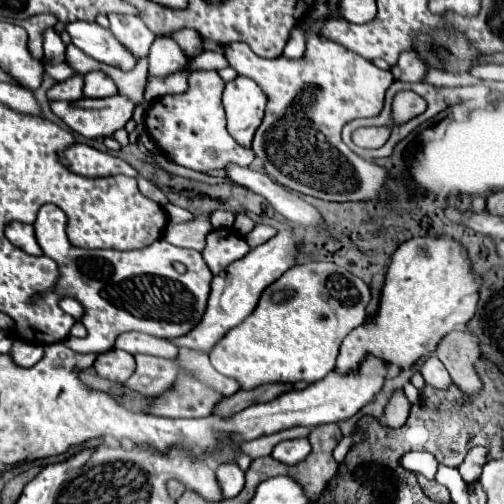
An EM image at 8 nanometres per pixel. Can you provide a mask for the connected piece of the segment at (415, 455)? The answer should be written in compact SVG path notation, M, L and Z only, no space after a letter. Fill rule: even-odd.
M419 451L407 453L407 455L401 459L401 465L403 465L405 469L415 467L415 469L411 469L411 471L413 471L413 473L421 473L421 475L425 475L427 479L433 479L435 473L437 473L437 467L439 467L437 459L435 459L431 453L419 453Z

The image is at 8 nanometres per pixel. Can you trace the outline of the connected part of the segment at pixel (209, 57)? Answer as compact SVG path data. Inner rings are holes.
M201 53L193 59L193 63L189 63L191 69L189 71L195 71L195 69L223 69L229 65L229 61L225 59L223 53Z

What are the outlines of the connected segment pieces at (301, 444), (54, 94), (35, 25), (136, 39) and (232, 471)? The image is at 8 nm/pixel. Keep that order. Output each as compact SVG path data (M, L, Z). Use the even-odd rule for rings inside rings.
M291 439L291 441L277 443L271 457L275 457L277 461L283 461L287 465L295 465L295 463L303 461L303 457L307 457L309 451L311 451L311 445L307 439Z
M73 75L67 81L55 83L49 91L47 97L51 101L79 101L83 97L83 77Z
M39 13L39 15L33 15L29 19L19 21L19 25L23 29L27 29L27 35L29 35L29 41L27 41L27 47L29 47L29 53L33 59L41 61L43 59L43 43L41 43L41 33L45 27L51 27L57 23L57 17L51 15L51 13Z
M111 13L109 23L115 37L119 37L119 41L123 41L123 45L127 45L127 49L135 53L135 57L141 59L149 53L149 47L155 41L155 35L137 15Z
M229 463L217 467L217 479L227 499L237 497L245 485L245 473L237 465L229 465Z

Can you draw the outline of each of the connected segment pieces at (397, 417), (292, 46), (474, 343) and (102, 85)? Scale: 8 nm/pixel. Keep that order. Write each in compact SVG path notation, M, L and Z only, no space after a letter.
M395 391L395 393L391 395L387 407L385 407L385 419L387 419L387 425L391 425L391 427L403 425L403 423L407 421L409 409L411 409L411 405L409 405L405 393L403 393L403 391Z
M291 34L287 45L282 53L287 59L299 59L305 52L306 39L304 34Z
M453 329L449 335L445 335L439 341L435 355L443 361L453 381L467 395L479 393L481 381L479 375L475 375L473 363L481 355L481 347L479 339L469 329Z
M91 71L85 75L85 97L103 99L103 97L111 97L115 93L117 93L115 81L109 75L105 75L103 71Z

